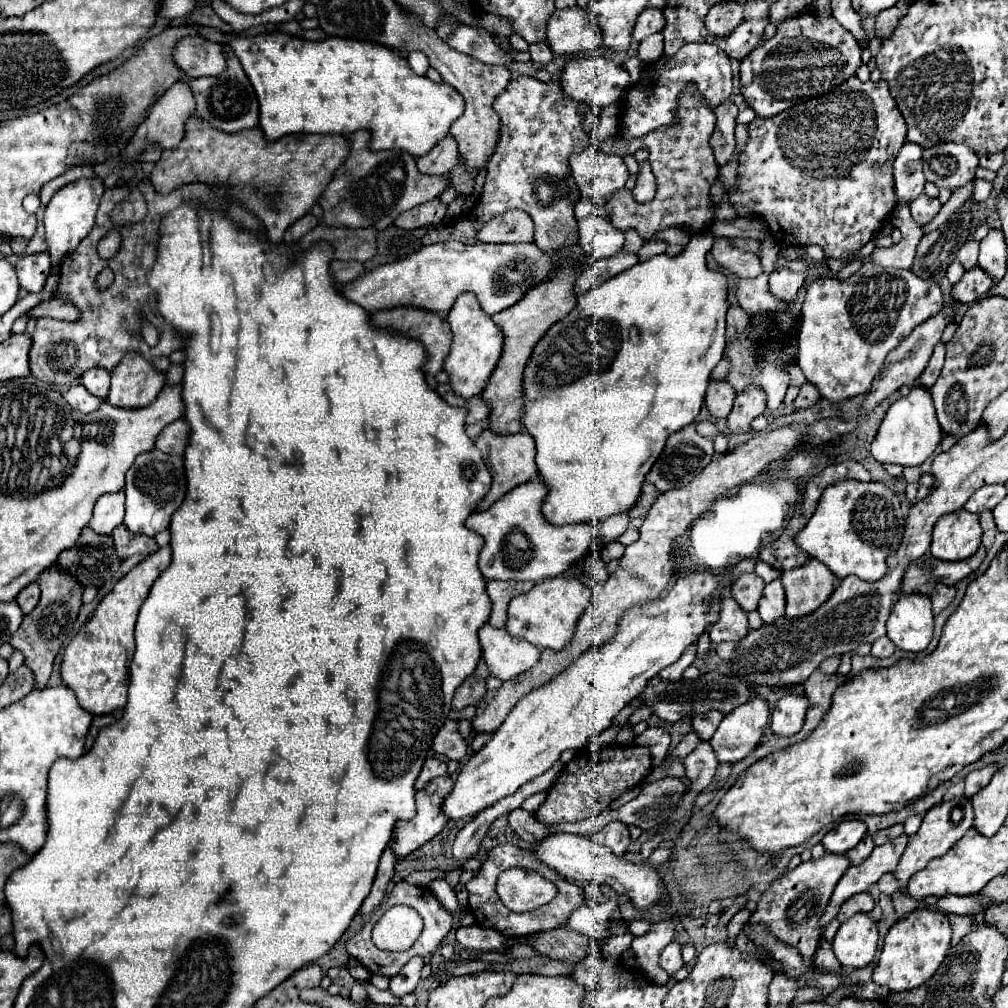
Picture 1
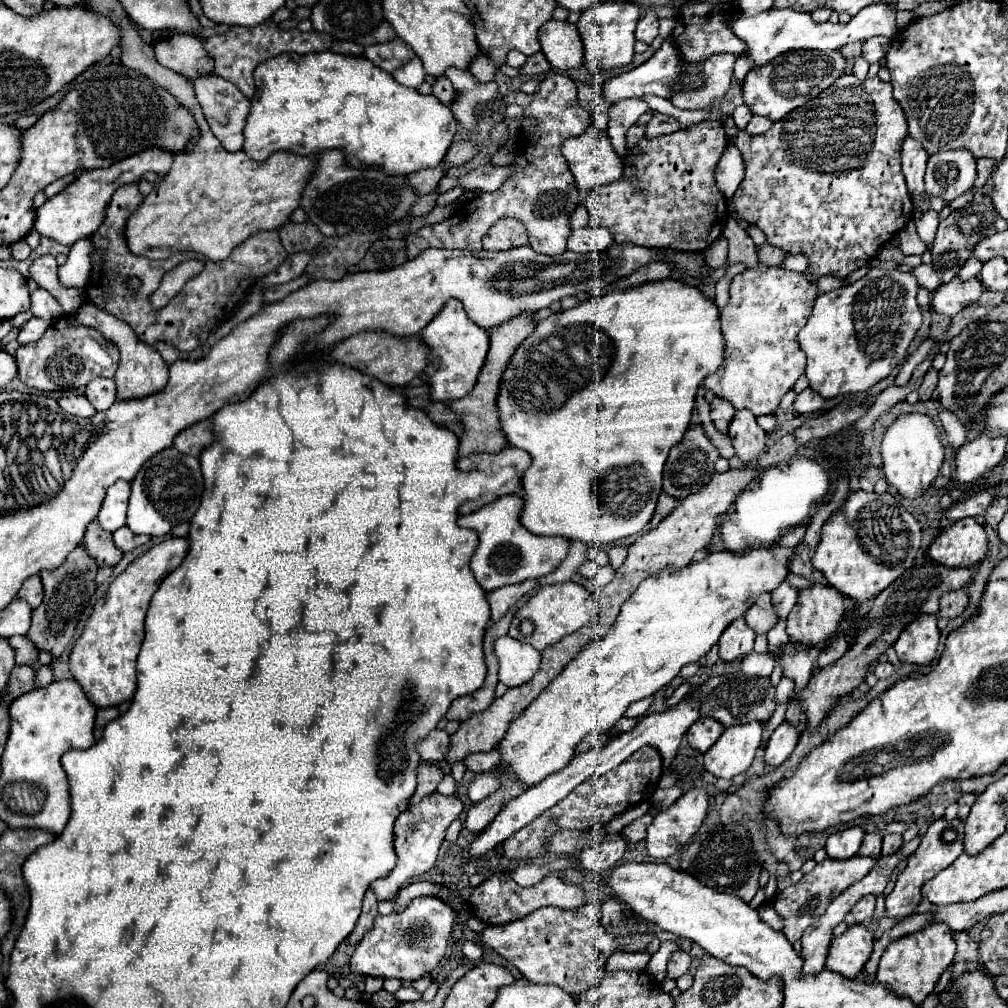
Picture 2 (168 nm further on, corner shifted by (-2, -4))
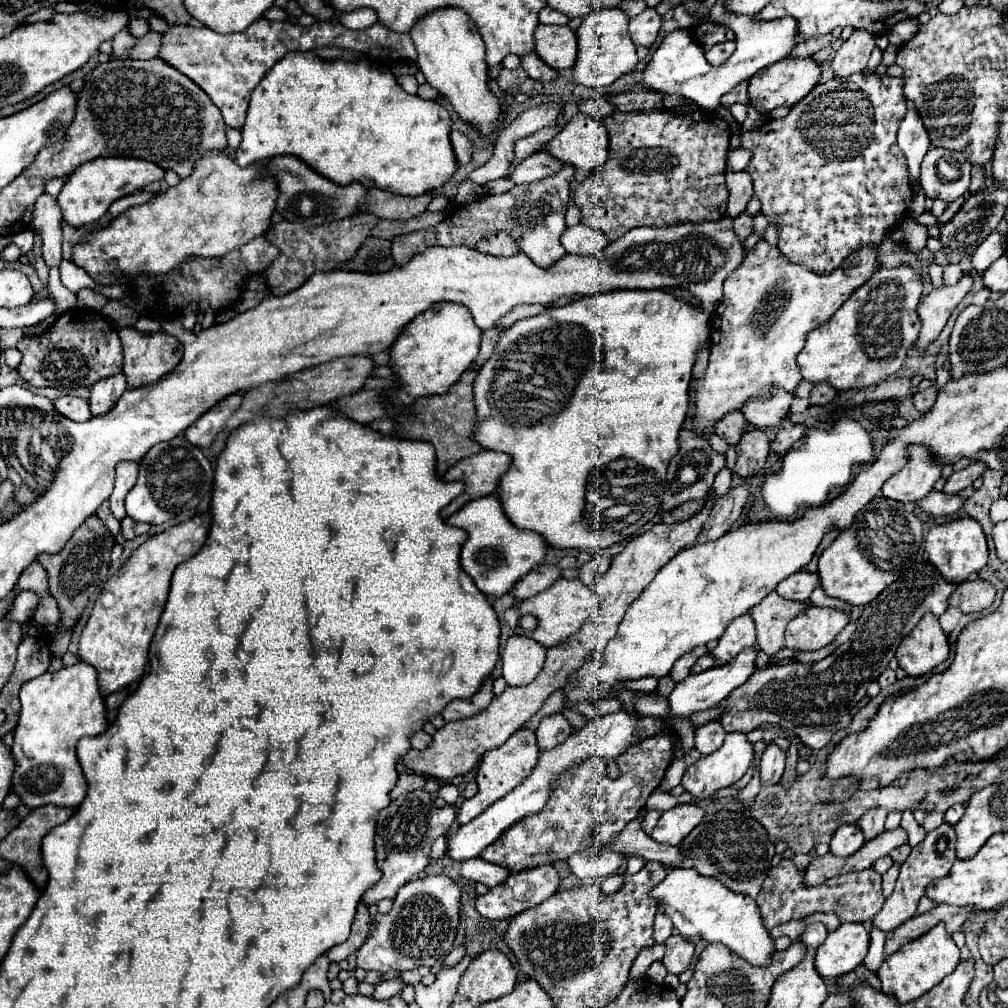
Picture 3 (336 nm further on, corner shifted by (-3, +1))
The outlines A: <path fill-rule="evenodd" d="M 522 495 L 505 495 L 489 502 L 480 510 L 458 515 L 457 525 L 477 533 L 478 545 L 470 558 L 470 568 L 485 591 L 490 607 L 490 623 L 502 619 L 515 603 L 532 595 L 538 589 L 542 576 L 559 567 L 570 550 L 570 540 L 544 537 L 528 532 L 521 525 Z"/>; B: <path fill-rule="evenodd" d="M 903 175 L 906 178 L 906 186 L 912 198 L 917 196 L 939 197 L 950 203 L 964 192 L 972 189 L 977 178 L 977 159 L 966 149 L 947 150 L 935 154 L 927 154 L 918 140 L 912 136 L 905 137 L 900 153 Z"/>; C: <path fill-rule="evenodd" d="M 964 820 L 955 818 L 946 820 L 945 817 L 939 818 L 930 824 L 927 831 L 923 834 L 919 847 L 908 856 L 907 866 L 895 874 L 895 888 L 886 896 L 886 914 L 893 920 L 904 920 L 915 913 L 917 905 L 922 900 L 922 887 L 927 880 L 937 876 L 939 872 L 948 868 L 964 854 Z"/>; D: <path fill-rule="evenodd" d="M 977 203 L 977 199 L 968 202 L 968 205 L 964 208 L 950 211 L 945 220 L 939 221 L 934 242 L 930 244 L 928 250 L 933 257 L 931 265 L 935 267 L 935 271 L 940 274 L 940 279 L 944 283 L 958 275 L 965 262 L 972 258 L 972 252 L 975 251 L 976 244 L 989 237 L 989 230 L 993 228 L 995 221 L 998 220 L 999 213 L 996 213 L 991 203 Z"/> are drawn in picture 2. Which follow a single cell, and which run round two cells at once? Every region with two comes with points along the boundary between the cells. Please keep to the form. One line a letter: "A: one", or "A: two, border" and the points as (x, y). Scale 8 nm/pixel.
A: two, border (539, 579), (525, 579), (486, 593)
B: two, border (929, 154), (923, 174), (923, 188), (926, 194)
C: one
D: one

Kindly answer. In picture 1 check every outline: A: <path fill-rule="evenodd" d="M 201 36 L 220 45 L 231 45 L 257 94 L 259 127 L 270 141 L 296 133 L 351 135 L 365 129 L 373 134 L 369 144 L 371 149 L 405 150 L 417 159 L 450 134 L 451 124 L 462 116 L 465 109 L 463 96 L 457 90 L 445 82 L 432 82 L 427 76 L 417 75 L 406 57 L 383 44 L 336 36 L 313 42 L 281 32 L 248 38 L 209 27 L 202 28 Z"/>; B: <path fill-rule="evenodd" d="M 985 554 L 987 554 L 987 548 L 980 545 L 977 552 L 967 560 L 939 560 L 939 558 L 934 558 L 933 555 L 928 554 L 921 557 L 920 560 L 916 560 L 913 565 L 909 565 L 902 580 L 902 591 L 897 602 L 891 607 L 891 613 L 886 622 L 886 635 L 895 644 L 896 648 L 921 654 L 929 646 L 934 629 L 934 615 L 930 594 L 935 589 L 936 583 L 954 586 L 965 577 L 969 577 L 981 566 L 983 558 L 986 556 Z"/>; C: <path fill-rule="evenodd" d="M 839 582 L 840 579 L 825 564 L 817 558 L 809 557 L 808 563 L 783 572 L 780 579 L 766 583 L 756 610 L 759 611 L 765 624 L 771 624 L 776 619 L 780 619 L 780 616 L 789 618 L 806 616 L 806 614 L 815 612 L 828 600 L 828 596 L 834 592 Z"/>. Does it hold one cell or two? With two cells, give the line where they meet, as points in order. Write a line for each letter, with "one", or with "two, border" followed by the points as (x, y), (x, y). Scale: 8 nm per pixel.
A: one
B: two, border (901, 592), (922, 592), (929, 595)
C: two, border (780, 579), (785, 600), (784, 615)

